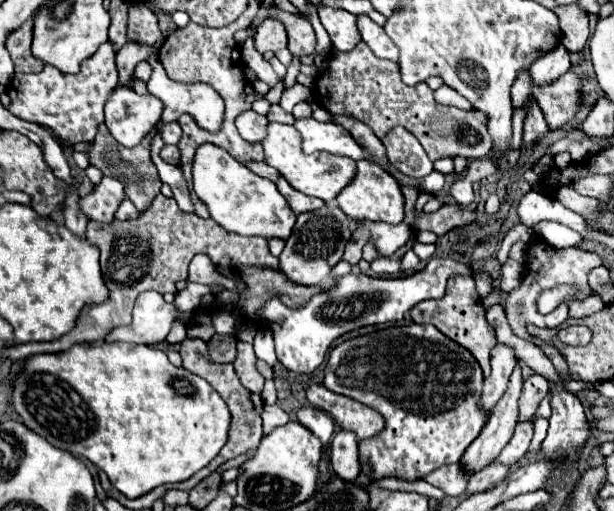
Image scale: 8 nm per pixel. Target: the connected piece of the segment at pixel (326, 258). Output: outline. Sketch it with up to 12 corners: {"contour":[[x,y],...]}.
{"contour":[[337,205],[297,215],[279,257],[295,283],[323,287],[351,219]]}

